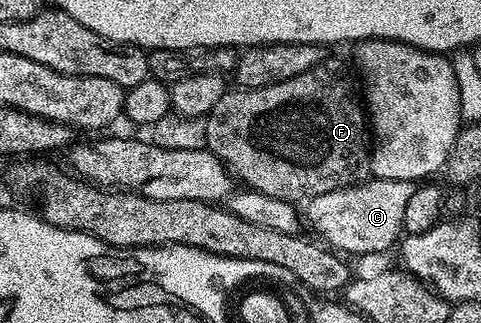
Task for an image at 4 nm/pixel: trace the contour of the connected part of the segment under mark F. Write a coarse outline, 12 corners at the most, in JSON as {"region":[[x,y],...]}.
{"region":[[352,71],[228,89],[206,149],[296,204],[372,177]]}

